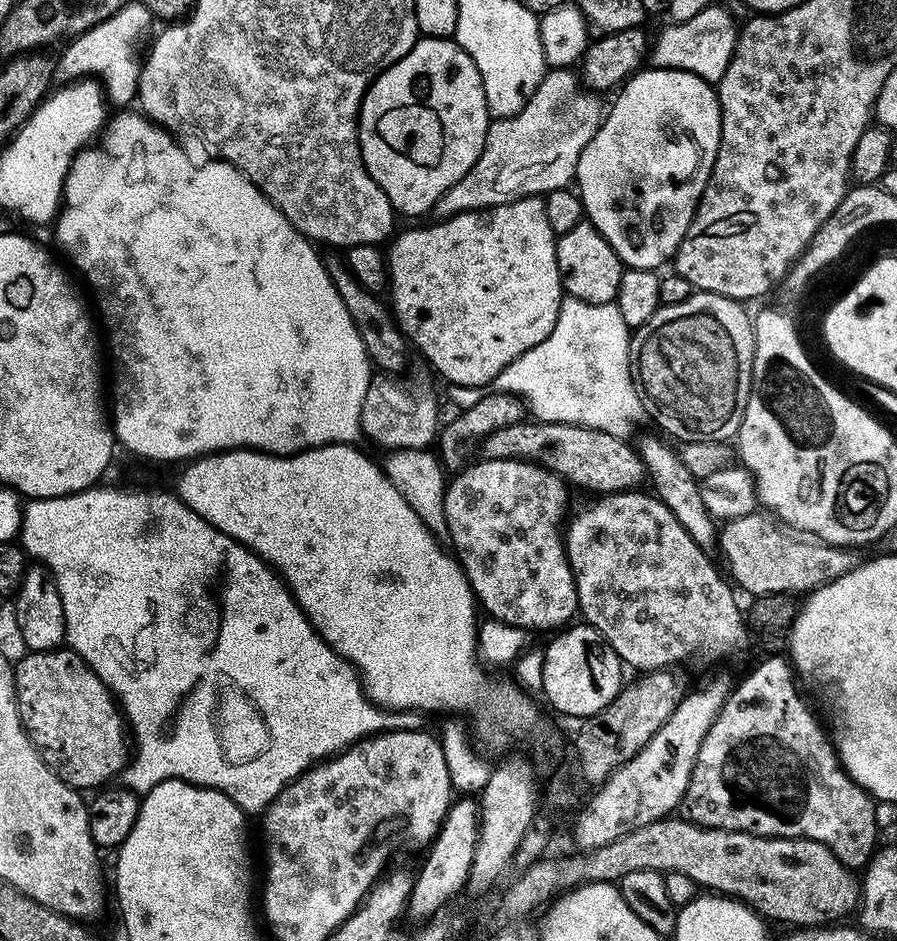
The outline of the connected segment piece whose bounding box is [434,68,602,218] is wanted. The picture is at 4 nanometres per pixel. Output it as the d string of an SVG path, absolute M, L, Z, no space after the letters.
M572 68L545 71L542 82L518 114L489 123L478 162L437 200L437 217L497 208L524 196L543 197L575 181L578 158L600 128L602 108L600 112L600 100L596 97L599 95L585 87L581 77L574 73Z

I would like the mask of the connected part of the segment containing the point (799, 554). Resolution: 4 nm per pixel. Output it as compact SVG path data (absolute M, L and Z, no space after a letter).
M751 512L737 520L727 521L721 527L724 529L720 532L720 552L728 563L727 575L739 591L741 588L749 592L752 598L775 592L807 594L823 584L842 578L856 567L858 557L855 551L813 542L808 538L797 538L795 535L784 537L785 529L775 515L765 512Z

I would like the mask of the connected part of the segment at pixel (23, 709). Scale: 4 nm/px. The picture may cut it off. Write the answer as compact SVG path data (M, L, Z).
M64 646L53 648L51 652L28 652L20 661L15 661L14 675L16 705L24 732L38 750L42 762L46 762L48 769L59 780L77 790L96 790L115 781L112 779L115 776L117 779L123 773L130 759L130 740L126 735L125 717L111 690L77 652Z

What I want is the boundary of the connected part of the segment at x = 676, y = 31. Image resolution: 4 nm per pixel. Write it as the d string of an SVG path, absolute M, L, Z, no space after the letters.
M717 3L706 10L698 10L698 14L694 14L694 18L686 22L681 24L672 22L669 25L669 28L661 30L660 37L657 40L655 37L651 45L651 67L661 70L677 68L702 78L710 85L719 85L722 74L726 74L726 66L730 66L730 58L736 49L737 17Z

